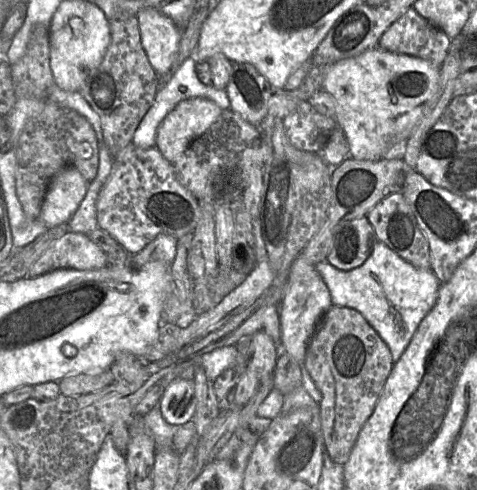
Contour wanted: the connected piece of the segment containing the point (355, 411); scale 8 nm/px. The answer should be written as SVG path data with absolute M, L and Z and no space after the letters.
M333 305L318 323L306 349L304 366L322 395L318 406L324 447L335 464L348 461L393 364L388 346L358 311Z

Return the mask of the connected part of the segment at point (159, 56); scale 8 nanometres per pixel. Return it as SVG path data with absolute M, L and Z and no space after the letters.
M144 8L136 16L141 43L152 68L160 78L167 77L174 69L182 33L180 28L154 8Z

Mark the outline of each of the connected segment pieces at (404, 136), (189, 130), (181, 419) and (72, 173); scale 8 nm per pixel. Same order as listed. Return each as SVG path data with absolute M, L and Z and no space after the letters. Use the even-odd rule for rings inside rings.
M378 47L366 51L356 57L347 58L333 64L326 73L322 90L329 93L335 101L335 107L336 107L335 119L338 124L338 128L340 128L343 131L348 141L350 149L349 156L359 161L377 161L382 159L384 154L394 144L398 143L399 141L407 141L407 139L413 134L419 122L423 118L423 115L425 114L425 107L428 105L428 103L433 99L434 95L436 94L439 85L439 77L440 77L440 68L435 66L429 61L416 57L411 57L404 54L385 51Z
M195 97L179 102L159 125L155 147L165 159L174 163L194 139L207 131L221 113L222 110L214 102L206 98Z
M174 379L159 400L163 418L171 425L181 426L195 414L193 380Z
M76 168L61 169L49 184L39 220L47 228L67 224L85 197L88 183Z

